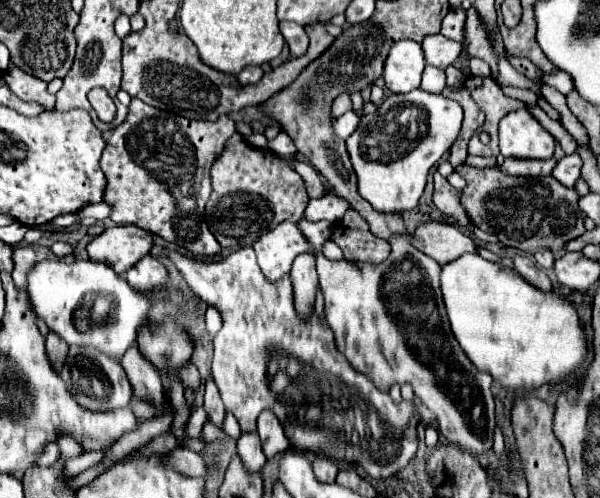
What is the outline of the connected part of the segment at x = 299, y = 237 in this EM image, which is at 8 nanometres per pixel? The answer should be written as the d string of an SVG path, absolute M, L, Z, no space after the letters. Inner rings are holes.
M282 222L280 226L264 234L252 248L256 252L262 274L270 282L284 278L298 254L312 252L312 244L292 222Z

